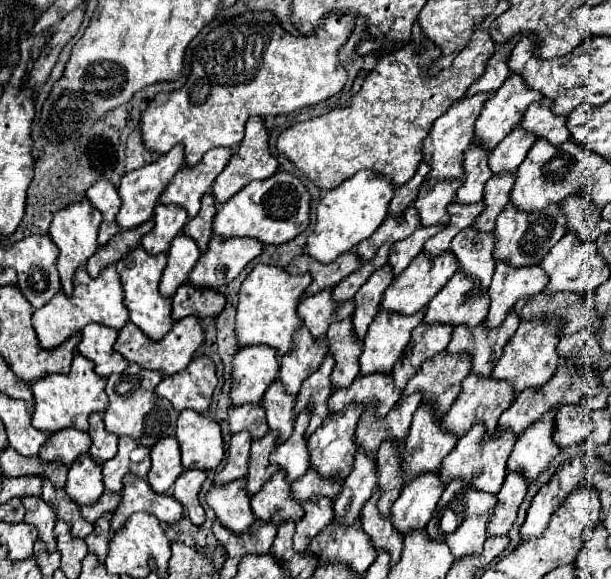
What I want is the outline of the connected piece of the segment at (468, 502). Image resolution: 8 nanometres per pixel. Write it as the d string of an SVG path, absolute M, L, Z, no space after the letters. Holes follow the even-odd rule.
M455 480L455 482L451 482L451 484L445 488L443 496L439 498L437 510L435 510L433 518L431 518L431 522L427 524L425 534L429 534L429 538L433 538L433 540L445 542L445 544L449 546L451 554L455 556L455 560L461 560L461 558L473 556L473 554L481 554L483 542L487 540L485 524L487 524L487 520L489 520L489 516L491 516L491 510L493 510L493 506L495 506L495 502L497 502L497 498L495 498L493 494L477 492L477 490L469 488L469 486L465 486L461 480ZM447 510L455 512L455 516L457 516L457 528L455 528L451 534L445 534L445 532L441 530L441 518L443 518L443 514L445 514Z

